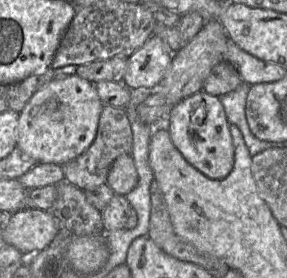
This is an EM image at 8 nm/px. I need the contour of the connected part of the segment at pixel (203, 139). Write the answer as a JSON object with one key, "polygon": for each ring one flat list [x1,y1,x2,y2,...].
{"polygon":[[198,92,175,105,169,115,171,140,184,159,210,179,225,179,233,170,235,151,224,106,218,96]]}

